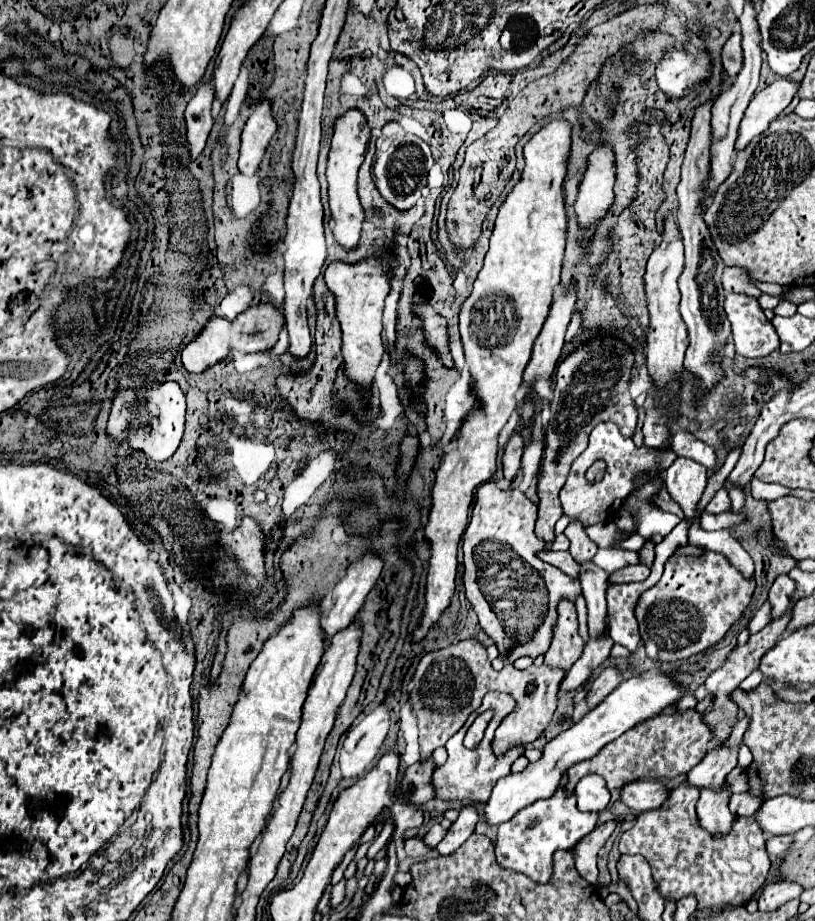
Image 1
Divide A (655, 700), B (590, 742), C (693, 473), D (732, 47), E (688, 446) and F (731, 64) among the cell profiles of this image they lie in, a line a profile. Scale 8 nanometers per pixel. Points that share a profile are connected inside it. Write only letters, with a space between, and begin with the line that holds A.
A B
C
D F
E

